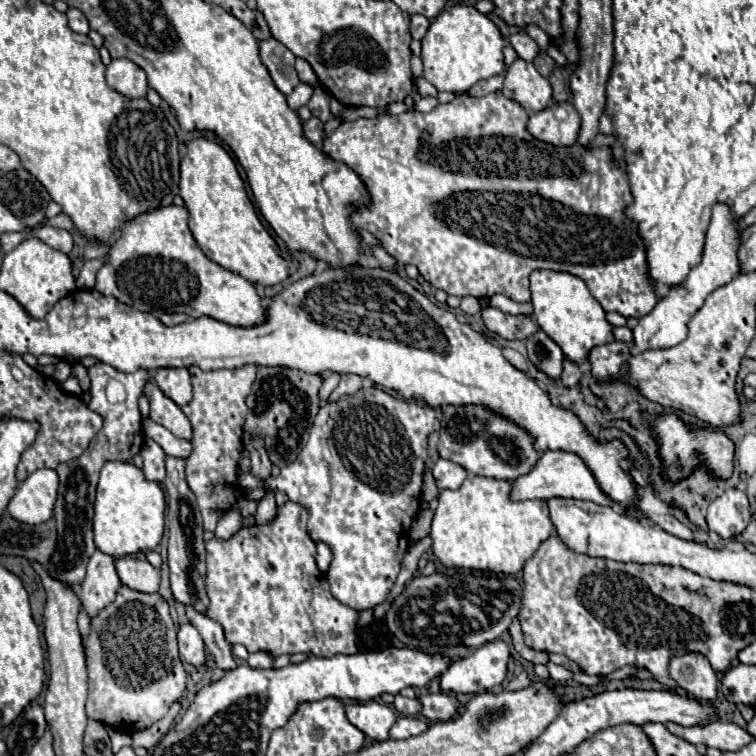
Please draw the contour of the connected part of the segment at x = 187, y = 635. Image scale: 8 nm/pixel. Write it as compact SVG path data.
M180 625L178 647L180 647L180 657L190 665L200 667L206 663L206 645L194 625Z

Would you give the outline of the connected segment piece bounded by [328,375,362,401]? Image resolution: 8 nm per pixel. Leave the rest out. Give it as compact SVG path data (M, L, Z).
M342 375L338 387L332 391L332 395L330 395L328 401L336 401L336 399L340 399L342 395L352 395L352 393L356 393L360 387L362 387L362 377L358 377L358 375Z

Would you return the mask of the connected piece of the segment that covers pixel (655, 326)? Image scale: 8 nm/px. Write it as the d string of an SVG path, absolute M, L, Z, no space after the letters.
M718 203L712 209L712 221L706 233L706 245L702 253L702 261L690 269L688 277L670 289L666 297L662 297L656 307L642 319L638 319L638 325L634 329L634 347L632 353L642 353L646 349L668 349L678 343L682 343L688 335L688 321L690 317L702 307L704 299L718 289L720 285L726 285L740 273L740 237L742 231L738 229L738 219L734 217L732 209L728 205Z

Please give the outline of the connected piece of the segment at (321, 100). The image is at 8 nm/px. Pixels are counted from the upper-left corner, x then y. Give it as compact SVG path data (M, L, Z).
M316 85L316 87L314 87L314 95L312 95L310 103L308 103L308 109L312 111L314 117L318 117L318 119L324 121L324 123L332 117L328 103L330 103L330 93L328 93L328 89L324 89L324 85Z

